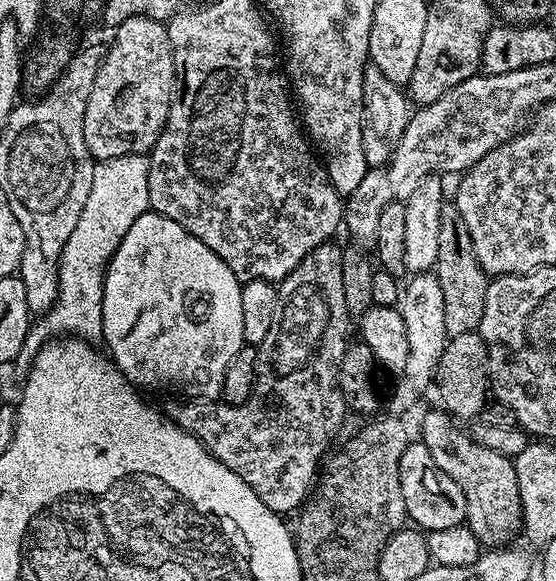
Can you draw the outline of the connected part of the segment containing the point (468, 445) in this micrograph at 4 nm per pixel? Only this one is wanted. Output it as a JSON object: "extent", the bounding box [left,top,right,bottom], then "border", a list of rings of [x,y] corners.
{"extent":[420,408,521,548],"border":[[[437,408],[433,410],[421,422],[420,441],[425,443],[426,448],[431,452],[431,456],[435,456],[435,464],[439,464],[439,468],[443,468],[443,472],[447,472],[447,476],[451,476],[451,480],[455,480],[455,484],[459,484],[459,488],[463,488],[463,500],[465,501],[465,521],[464,525],[469,527],[471,532],[475,532],[475,536],[481,541],[482,547],[497,548],[502,545],[501,542],[501,522],[505,522],[509,518],[509,514],[513,516],[521,513],[521,497],[519,496],[519,488],[517,487],[517,468],[516,465],[507,456],[499,456],[499,452],[491,452],[491,448],[483,448],[472,436],[463,435],[457,431],[458,423],[445,412],[444,409]]]}

